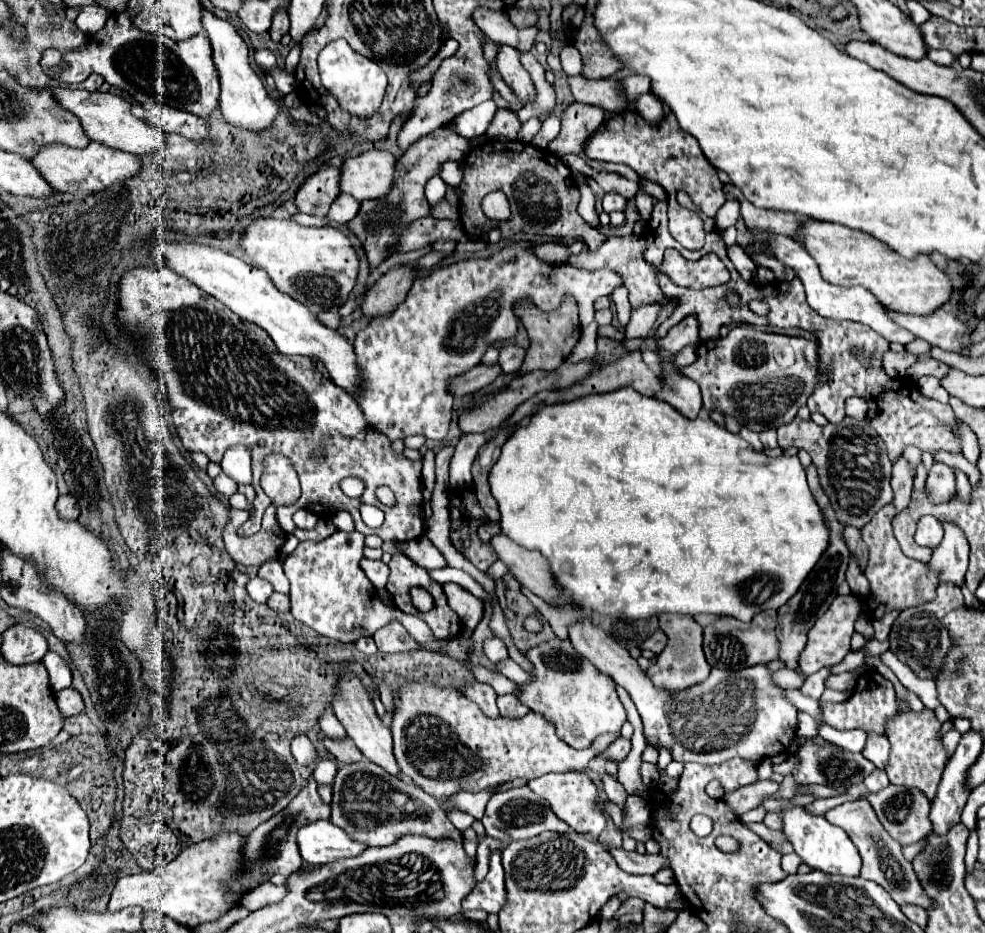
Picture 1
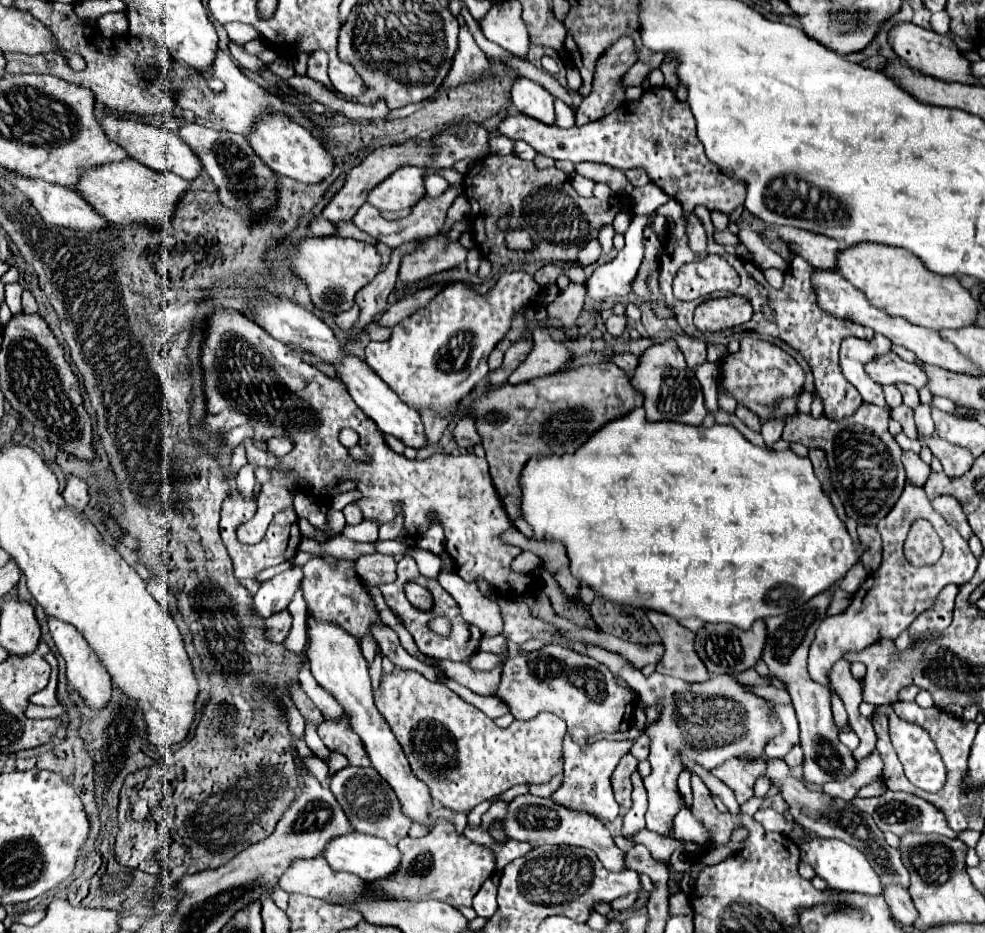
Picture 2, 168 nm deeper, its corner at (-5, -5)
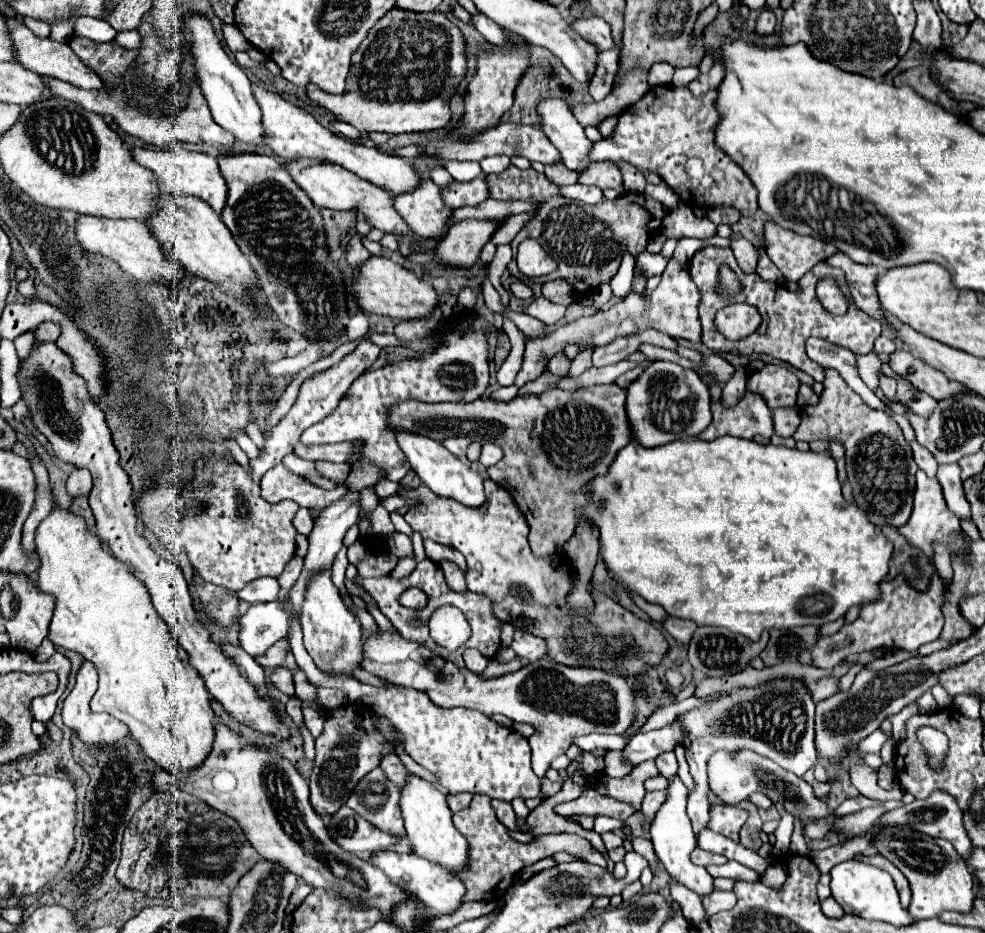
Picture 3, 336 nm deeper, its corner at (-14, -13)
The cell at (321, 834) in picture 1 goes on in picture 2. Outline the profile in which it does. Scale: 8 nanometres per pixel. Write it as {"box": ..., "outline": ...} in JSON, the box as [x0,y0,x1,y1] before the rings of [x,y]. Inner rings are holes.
{"box":[320,832,400,880],"outline":[[[350,832],[350,834],[344,834],[344,836],[332,838],[324,846],[324,852],[320,856],[328,862],[328,866],[332,870],[352,872],[352,874],[366,878],[366,880],[374,880],[378,876],[390,876],[390,872],[396,872],[396,868],[400,864],[400,852],[398,852],[396,846],[390,846],[384,840],[378,840],[374,836],[366,836],[366,834],[360,834],[360,832]]]}

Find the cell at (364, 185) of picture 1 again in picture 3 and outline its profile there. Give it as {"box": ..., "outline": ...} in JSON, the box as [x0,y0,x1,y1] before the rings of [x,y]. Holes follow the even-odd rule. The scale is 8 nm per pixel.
{"box":[395,180,453,240],"outline":[[[425,180],[407,196],[397,196],[395,208],[419,236],[439,240],[447,234],[449,218],[453,216],[453,208],[443,202],[441,190],[431,180]]]}

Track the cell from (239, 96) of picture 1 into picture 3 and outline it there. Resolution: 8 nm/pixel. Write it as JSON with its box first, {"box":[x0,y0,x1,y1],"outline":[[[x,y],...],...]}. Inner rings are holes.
{"box":[285,160,437,256],"outline":[[[297,160],[297,162],[289,162],[285,168],[291,172],[293,180],[299,184],[299,188],[309,194],[309,198],[313,200],[313,204],[317,208],[329,208],[329,210],[341,210],[341,212],[351,210],[357,216],[363,216],[367,220],[367,224],[371,224],[371,228],[379,228],[385,234],[387,232],[395,234],[399,238],[399,254],[401,256],[411,256],[415,252],[417,244],[427,252],[435,250],[437,240],[417,236],[407,226],[407,222],[399,216],[399,212],[393,206],[393,198],[387,192],[383,192],[381,188],[375,188],[375,184],[355,176],[353,172],[345,170],[343,166],[323,162],[323,160]]]}

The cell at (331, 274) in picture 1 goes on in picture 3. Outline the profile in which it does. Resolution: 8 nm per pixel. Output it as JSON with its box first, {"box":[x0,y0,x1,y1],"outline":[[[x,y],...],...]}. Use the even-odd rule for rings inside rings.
{"box":[353,256,437,320],"outline":[[[373,256],[371,260],[367,260],[359,274],[355,274],[353,294],[365,312],[383,314],[397,320],[429,318],[437,308],[437,292],[431,284],[417,278],[415,272],[405,270],[403,266],[381,256]]]}

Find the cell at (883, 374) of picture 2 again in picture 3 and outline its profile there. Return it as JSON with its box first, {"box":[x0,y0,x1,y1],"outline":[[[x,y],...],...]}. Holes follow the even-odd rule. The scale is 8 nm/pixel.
{"box":[855,352,881,390],"outline":[[[869,352],[869,354],[855,354],[857,356],[857,368],[859,368],[859,376],[861,380],[875,390],[877,388],[877,374],[881,370],[881,360],[877,358],[877,354]]]}

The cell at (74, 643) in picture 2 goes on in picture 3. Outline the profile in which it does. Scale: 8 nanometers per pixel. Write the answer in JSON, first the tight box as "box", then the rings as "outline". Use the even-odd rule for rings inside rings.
{"box":[63,662,129,752],"outline":[[[85,662],[81,666],[79,674],[77,674],[75,688],[71,690],[71,694],[65,700],[65,706],[63,706],[63,724],[67,728],[71,728],[85,746],[93,746],[93,748],[97,748],[97,750],[103,752],[103,750],[115,746],[119,740],[123,740],[129,734],[129,728],[123,722],[115,720],[113,716],[91,712],[89,702],[91,702],[91,698],[93,698],[95,692],[97,692],[97,672],[95,672],[95,666],[91,662]]]}

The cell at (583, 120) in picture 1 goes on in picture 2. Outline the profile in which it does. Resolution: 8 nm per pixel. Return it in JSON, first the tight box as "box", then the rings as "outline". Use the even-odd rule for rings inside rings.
{"box":[576,38,636,126],"outline":[[[622,38],[614,48],[608,48],[594,72],[590,96],[586,96],[576,110],[576,126],[608,116],[624,102],[624,88],[618,84],[626,70],[636,62],[636,48],[632,38]]]}

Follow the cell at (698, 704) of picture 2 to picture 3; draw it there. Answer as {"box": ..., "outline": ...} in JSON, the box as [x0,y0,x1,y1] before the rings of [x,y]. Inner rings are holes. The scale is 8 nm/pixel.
{"box":[651,776,713,898],"outline":[[[679,776],[669,780],[669,788],[667,788],[667,802],[659,808],[659,812],[655,814],[655,820],[651,824],[651,842],[653,848],[659,856],[659,860],[663,862],[665,870],[669,872],[669,876],[677,882],[683,884],[685,888],[693,890],[695,894],[699,894],[701,898],[705,898],[707,894],[713,892],[713,878],[707,874],[707,870],[703,866],[695,866],[689,860],[689,854],[695,850],[697,842],[691,830],[691,820],[685,812],[685,804],[687,804],[688,792],[683,786],[683,782],[679,780]]]}

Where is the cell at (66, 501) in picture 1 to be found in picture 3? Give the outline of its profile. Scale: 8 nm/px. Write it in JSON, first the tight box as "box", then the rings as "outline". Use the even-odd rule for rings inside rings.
{"box":[67,468,91,496],"outline":[[[75,468],[67,480],[69,496],[87,496],[91,492],[91,472],[85,468]]]}

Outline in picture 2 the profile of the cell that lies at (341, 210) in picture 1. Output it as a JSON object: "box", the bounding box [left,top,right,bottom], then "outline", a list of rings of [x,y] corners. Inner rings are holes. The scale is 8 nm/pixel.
{"box":[352,186,462,248],"outline":[[[450,186],[450,188],[448,188],[442,196],[438,196],[438,198],[426,196],[426,198],[422,198],[422,200],[416,204],[416,208],[412,210],[410,216],[406,216],[406,218],[402,218],[402,220],[396,220],[396,222],[384,220],[374,206],[362,204],[362,206],[358,208],[358,212],[354,214],[352,222],[354,222],[362,232],[366,232],[366,234],[370,234],[372,238],[376,238],[378,242],[384,242],[384,244],[388,244],[390,248],[396,248],[396,246],[400,246],[400,244],[406,242],[406,240],[428,238],[428,236],[436,236],[438,232],[442,232],[442,228],[444,228],[444,224],[446,224],[446,212],[448,212],[448,208],[452,206],[452,202],[454,202],[454,198],[456,198],[458,194],[462,194],[462,188],[460,188],[460,186]]]}

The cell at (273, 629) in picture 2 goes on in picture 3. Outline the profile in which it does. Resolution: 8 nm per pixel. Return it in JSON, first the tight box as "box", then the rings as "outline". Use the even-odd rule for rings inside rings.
{"box":[255,638,289,670],"outline":[[[283,638],[283,640],[275,642],[263,656],[257,656],[255,660],[257,660],[265,670],[269,670],[269,668],[275,670],[275,668],[279,668],[279,666],[283,664],[287,650],[289,650],[289,642],[287,642],[287,638]]]}

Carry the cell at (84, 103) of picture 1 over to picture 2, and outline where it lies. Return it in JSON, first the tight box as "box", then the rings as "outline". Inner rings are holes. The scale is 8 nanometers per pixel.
{"box":[98,114,202,180],"outline":[[[104,114],[98,122],[110,140],[114,140],[118,146],[122,146],[126,152],[130,152],[130,156],[134,160],[138,160],[144,166],[150,166],[152,170],[170,172],[184,180],[194,180],[202,170],[198,156],[194,156],[190,146],[180,136],[174,136],[170,130],[150,126],[136,118],[122,118],[122,116],[110,116],[110,114]]]}

